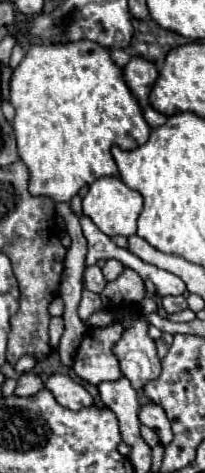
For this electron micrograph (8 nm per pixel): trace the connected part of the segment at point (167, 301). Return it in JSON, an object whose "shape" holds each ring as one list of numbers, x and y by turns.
{"shape":[[168,295,162,299,162,307,166,309,166,313,178,313,178,311,186,309,186,299,182,295,178,295,178,297]]}

